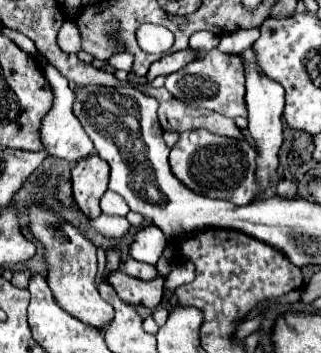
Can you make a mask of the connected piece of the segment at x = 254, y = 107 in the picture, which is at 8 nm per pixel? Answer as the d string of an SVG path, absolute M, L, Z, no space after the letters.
M247 47L239 53L239 57L243 57L243 67L247 73L247 93L245 93L245 105L247 105L247 121L249 121L249 133L257 143L257 153L259 153L259 167L257 167L257 179L261 185L261 195L257 199L267 199L275 195L275 187L277 187L277 167L279 167L279 147L283 141L281 135L281 113L283 113L283 105L285 105L285 89L277 85L277 81L271 81L267 77L263 77L263 71L259 69L257 57L253 47Z

